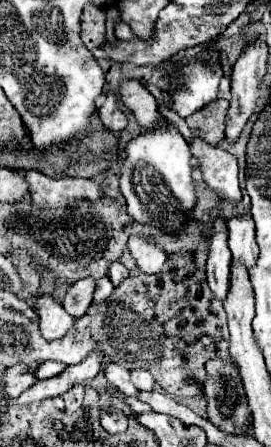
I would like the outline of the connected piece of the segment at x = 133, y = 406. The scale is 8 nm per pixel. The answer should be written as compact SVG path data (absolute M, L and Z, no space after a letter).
M119 392L120 396L124 399L125 403L130 407L131 411L135 414L141 414L152 411L151 407L146 403L143 403L139 399L126 397L122 392Z

